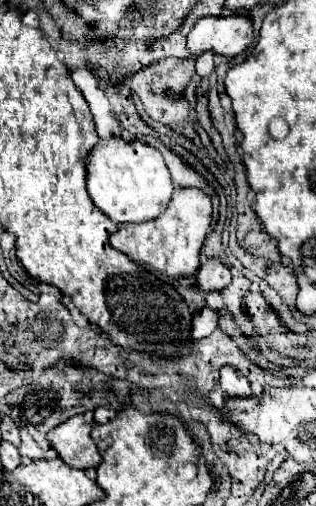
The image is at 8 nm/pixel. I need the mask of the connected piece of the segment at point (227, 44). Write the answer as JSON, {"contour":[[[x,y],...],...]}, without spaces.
{"contour":[[[208,16],[196,20],[188,34],[188,52],[198,56],[206,50],[234,58],[252,44],[252,22],[246,16]]]}

